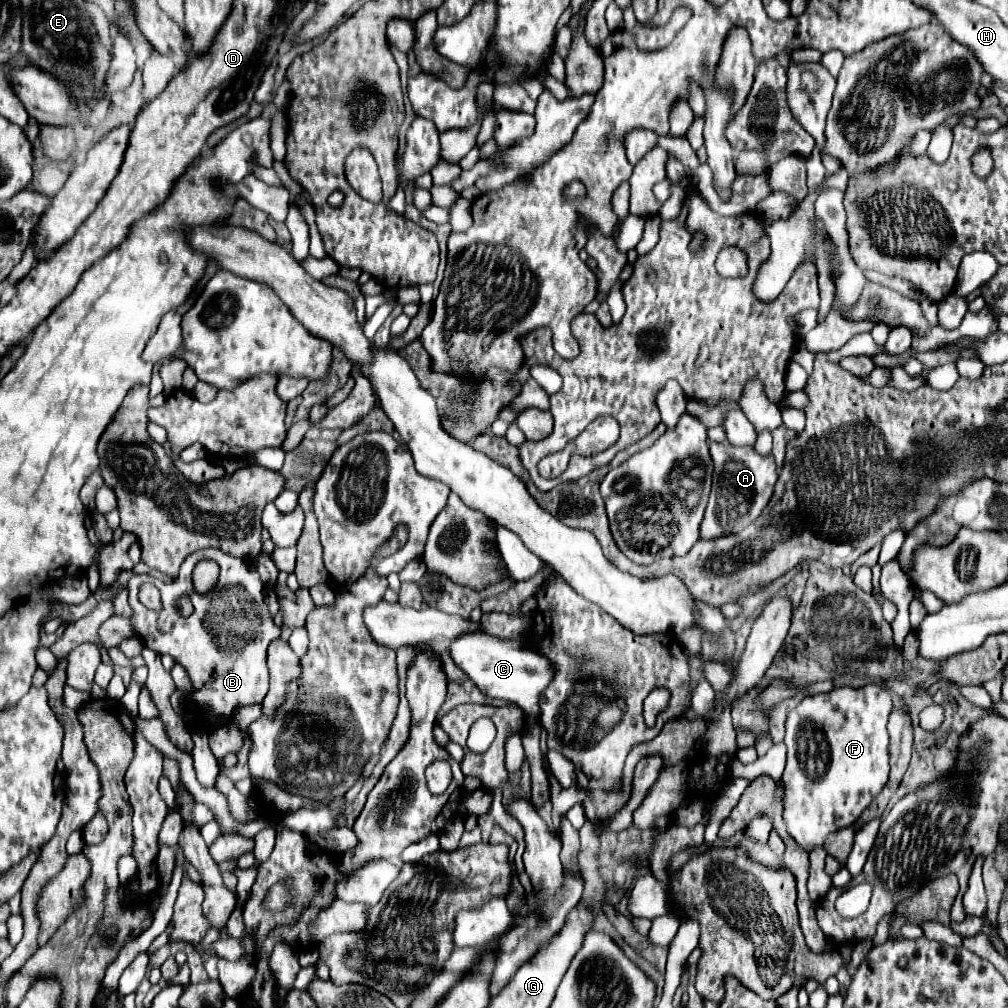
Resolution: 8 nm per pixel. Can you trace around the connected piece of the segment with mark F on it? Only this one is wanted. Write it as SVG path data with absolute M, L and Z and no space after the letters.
M869 683L863 687L839 687L833 689L831 693L819 693L819 695L809 695L805 697L789 715L787 715L787 723L785 723L785 745L787 745L787 767L783 773L783 821L787 827L787 833L805 849L817 847L821 845L829 833L835 833L843 827L849 827L855 823L855 819L867 809L867 805L873 801L873 797L885 787L887 783L887 775L889 775L889 733L887 733L887 719L889 713L893 709L891 703L891 693L879 685L879 683Z

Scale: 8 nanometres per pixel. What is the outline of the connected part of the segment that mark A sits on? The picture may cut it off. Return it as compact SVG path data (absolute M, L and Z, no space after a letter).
M729 441L711 443L709 447L715 471L709 505L701 523L701 539L715 539L743 531L761 515L763 507L773 495L773 485L777 481L777 467L773 455L759 455L753 447L735 447L729 445Z

